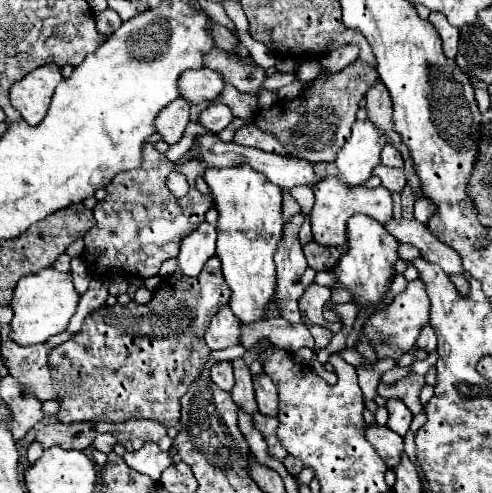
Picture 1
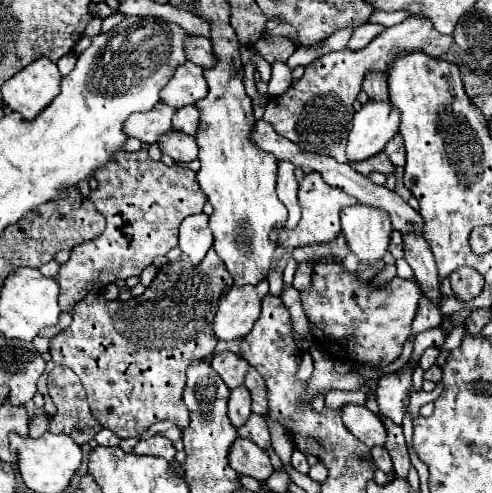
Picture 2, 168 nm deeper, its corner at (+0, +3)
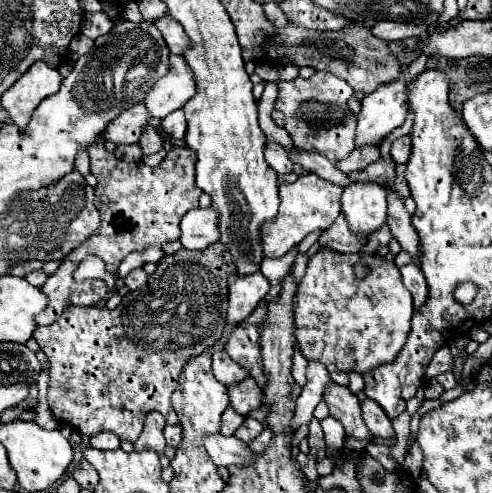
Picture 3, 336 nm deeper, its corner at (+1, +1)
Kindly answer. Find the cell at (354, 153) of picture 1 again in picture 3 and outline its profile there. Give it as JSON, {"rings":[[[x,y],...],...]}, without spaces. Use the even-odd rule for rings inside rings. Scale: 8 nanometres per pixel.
{"rings":[[[406,78],[380,86],[376,92],[364,96],[362,110],[356,116],[356,148],[378,146],[394,128],[402,126],[408,114],[406,104]]]}

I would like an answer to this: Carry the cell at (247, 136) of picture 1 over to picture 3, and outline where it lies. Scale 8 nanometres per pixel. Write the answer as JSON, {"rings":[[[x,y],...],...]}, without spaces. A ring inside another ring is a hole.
{"rings":[[[288,148],[286,150],[288,152],[288,156],[290,156],[290,160],[294,162],[294,164],[300,164],[306,172],[314,172],[314,174],[318,174],[320,178],[324,178],[324,180],[328,180],[328,182],[332,182],[332,184],[338,184],[338,186],[350,186],[352,184],[352,180],[348,178],[348,174],[344,174],[344,172],[340,172],[326,156],[322,156],[322,154],[318,154],[318,152],[306,152],[306,150],[300,150],[300,148]]]}

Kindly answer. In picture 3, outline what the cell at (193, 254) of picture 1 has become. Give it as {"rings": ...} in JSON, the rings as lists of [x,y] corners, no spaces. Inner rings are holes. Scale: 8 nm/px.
{"rings":[[[196,208],[184,214],[180,242],[186,250],[206,250],[210,244],[220,240],[218,212],[212,208]]]}

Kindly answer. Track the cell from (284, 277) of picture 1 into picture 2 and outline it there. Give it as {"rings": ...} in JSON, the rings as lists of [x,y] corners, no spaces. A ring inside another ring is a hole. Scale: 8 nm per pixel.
{"rings":[[[279,162],[279,170],[277,170],[277,196],[281,198],[281,202],[287,206],[289,210],[289,218],[287,218],[287,226],[293,228],[297,226],[299,218],[301,218],[301,208],[297,202],[297,178],[293,174],[293,164],[289,162]]]}

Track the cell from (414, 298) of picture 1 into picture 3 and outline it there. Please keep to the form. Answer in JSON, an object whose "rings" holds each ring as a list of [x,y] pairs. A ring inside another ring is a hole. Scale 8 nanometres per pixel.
{"rings":[[[318,250],[308,266],[302,282],[298,284],[296,304],[294,304],[294,322],[296,322],[296,340],[302,354],[308,360],[320,360],[330,372],[358,372],[364,374],[382,364],[394,362],[402,346],[406,344],[410,332],[410,318],[414,314],[412,296],[406,286],[400,282],[400,270],[394,262],[384,260],[382,256],[360,256],[360,254],[336,254],[332,250]],[[364,264],[368,274],[364,278],[356,278],[354,266]]]}

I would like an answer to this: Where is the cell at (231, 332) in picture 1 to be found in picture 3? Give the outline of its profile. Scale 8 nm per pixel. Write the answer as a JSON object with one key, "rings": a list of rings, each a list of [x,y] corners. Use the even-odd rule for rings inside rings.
{"rings":[[[262,272],[250,274],[250,276],[238,276],[232,274],[228,278],[228,314],[226,322],[236,326],[244,318],[252,314],[256,304],[266,296],[270,290],[268,280],[262,276]]]}

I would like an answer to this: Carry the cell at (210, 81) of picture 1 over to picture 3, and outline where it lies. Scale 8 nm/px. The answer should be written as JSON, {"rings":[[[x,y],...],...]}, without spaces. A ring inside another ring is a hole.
{"rings":[[[182,56],[170,58],[170,70],[146,94],[144,104],[154,118],[164,118],[182,108],[196,94],[196,78],[188,70]]]}

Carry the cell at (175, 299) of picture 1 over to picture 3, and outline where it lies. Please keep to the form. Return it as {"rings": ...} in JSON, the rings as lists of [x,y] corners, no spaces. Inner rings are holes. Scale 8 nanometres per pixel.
{"rings":[[[216,242],[212,246],[208,246],[206,250],[178,250],[176,254],[172,256],[166,256],[158,262],[158,268],[152,276],[148,276],[148,282],[136,290],[136,292],[130,292],[122,298],[122,304],[114,310],[108,310],[108,308],[98,308],[98,306],[70,306],[68,310],[64,310],[62,318],[58,322],[54,322],[52,326],[38,326],[34,330],[34,338],[36,342],[40,344],[42,352],[48,356],[50,360],[50,388],[48,388],[48,404],[50,404],[50,410],[54,412],[56,420],[58,422],[68,422],[72,426],[76,426],[84,436],[94,436],[94,434],[100,434],[100,432],[112,432],[116,434],[120,440],[128,440],[128,442],[136,442],[140,432],[142,432],[142,426],[144,426],[144,418],[148,412],[152,410],[158,410],[168,424],[178,424],[178,414],[176,410],[172,408],[172,394],[178,386],[178,378],[180,378],[180,370],[186,366],[186,362],[192,358],[192,356],[198,356],[202,354],[204,350],[212,348],[220,336],[222,336],[222,330],[226,326],[226,306],[228,306],[228,286],[226,286],[226,280],[228,276],[234,272],[234,264],[232,264],[232,258],[228,254],[228,250]]]}

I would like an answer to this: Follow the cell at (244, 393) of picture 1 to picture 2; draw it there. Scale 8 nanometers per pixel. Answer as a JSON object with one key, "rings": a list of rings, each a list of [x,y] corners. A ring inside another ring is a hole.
{"rings":[[[245,386],[231,390],[227,412],[229,412],[229,420],[235,428],[239,428],[247,422],[247,418],[251,416],[251,400],[249,400],[249,392],[245,392]]]}

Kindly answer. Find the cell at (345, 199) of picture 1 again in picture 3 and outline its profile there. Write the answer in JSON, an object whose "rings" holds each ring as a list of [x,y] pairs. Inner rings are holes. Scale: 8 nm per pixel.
{"rings":[[[304,174],[292,184],[280,184],[280,212],[274,220],[262,226],[264,256],[280,258],[292,248],[296,248],[308,234],[316,230],[328,230],[328,226],[332,226],[332,222],[340,216],[340,196],[340,186],[324,182],[316,174]]]}

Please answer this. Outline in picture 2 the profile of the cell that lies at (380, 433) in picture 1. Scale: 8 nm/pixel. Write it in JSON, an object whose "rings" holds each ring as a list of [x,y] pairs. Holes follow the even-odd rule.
{"rings":[[[345,404],[341,408],[341,420],[347,426],[347,430],[359,438],[363,444],[369,448],[373,446],[383,446],[385,442],[385,428],[379,420],[377,414],[367,410],[365,406],[357,404]]]}

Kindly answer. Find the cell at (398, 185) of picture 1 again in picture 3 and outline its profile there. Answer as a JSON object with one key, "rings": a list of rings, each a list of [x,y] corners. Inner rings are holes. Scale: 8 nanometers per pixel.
{"rings":[[[364,146],[364,148],[352,150],[352,154],[350,154],[348,158],[344,158],[344,160],[340,160],[336,166],[338,166],[342,172],[350,174],[350,172],[360,172],[360,170],[364,170],[368,164],[378,162],[378,158],[380,158],[378,146]]]}

